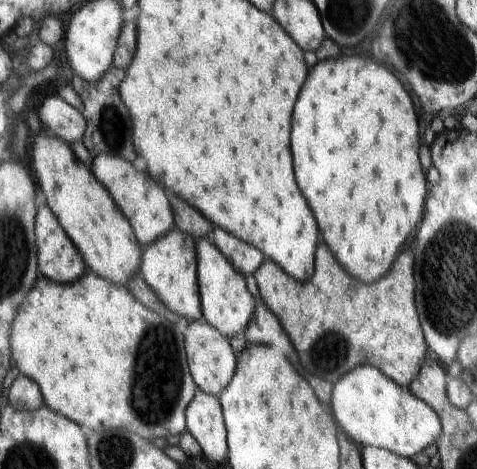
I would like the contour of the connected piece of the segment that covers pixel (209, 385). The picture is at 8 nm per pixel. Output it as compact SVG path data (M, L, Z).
M204 318L189 322L182 333L189 371L197 389L219 398L232 380L237 367L236 356L229 340L218 329L210 326Z

